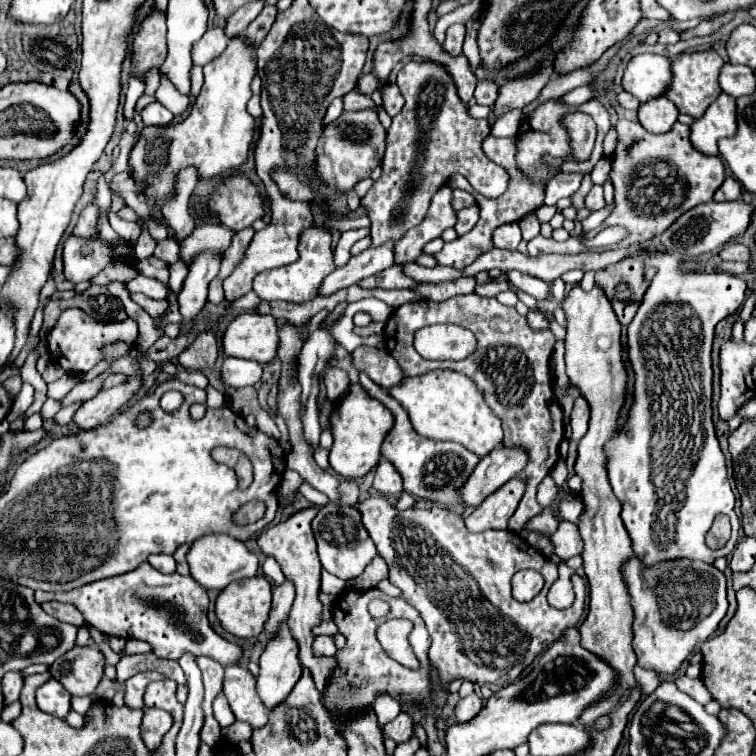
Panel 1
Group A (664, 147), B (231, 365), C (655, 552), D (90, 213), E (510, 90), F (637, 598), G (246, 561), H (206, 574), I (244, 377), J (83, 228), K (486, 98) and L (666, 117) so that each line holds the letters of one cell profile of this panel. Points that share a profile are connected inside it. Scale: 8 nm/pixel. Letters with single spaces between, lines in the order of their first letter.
A
B I
C
D J
E
F
G H
K
L

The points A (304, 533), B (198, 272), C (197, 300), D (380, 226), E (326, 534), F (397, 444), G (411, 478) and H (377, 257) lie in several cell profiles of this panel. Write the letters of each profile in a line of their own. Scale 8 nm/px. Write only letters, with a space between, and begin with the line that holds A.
A
B C
D
E
F G
H

